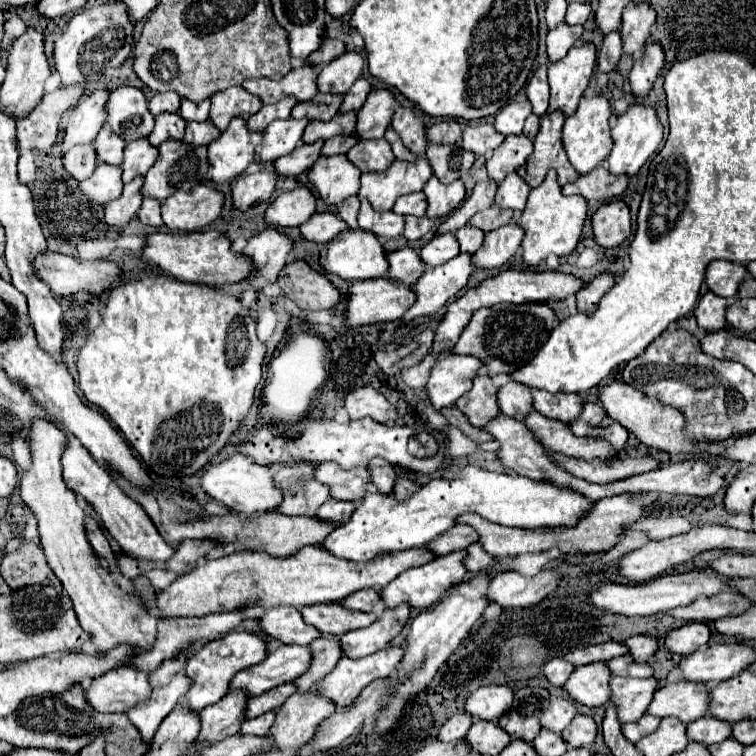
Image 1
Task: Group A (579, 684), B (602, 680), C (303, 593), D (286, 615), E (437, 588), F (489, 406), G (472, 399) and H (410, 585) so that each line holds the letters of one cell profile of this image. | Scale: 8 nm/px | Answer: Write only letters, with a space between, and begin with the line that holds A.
A B
C
D
E H
F G

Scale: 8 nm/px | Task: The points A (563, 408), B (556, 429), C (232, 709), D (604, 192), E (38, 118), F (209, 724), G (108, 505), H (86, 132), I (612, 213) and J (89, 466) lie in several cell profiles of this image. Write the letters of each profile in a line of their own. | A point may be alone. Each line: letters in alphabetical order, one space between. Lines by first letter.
A
B
C F
D
E
G J
H
I

